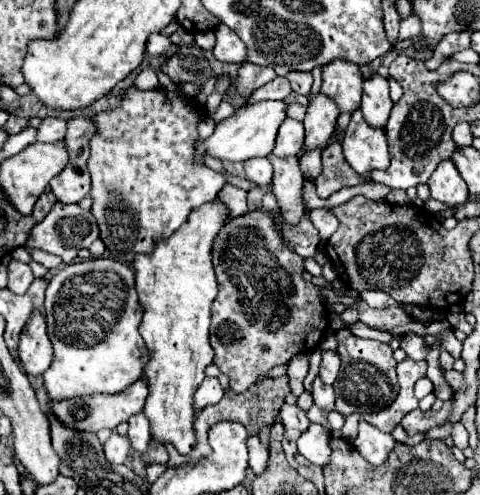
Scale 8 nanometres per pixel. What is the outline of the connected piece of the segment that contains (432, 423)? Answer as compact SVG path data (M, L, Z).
M453 398L445 402L442 410L439 411L428 410L428 412L422 412L420 408L416 408L400 424L404 426L408 436L414 436L418 432L428 432L436 426L442 426L448 420L452 413L452 404Z

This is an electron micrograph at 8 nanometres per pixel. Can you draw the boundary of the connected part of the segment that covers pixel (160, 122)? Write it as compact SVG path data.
M136 86L126 90L126 96L118 108L94 116L96 134L90 140L92 154L88 160L88 170L92 174L90 194L94 200L92 214L98 220L100 238L116 260L132 264L138 254L152 254L156 240L172 236L188 220L188 214L194 208L212 202L226 182L246 191L252 186L248 180L230 174L220 174L206 166L202 168L194 164L194 144L198 138L196 120L200 116L202 112L196 102L188 104L180 96L164 88L138 90Z

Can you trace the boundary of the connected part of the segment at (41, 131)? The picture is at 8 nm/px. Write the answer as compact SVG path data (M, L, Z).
M46 118L38 126L38 142L58 142L58 140L64 140L66 128L68 128L68 120Z

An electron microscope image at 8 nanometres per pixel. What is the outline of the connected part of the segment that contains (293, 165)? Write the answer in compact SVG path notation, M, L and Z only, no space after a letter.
M274 154L266 156L274 166L272 178L272 194L278 200L280 222L288 226L296 226L304 216L304 200L302 200L302 184L304 176L298 166L298 158L278 158Z

